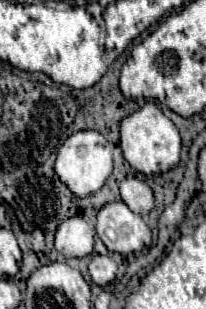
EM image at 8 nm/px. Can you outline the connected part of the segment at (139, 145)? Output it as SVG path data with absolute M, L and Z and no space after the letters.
M147 101L139 111L125 117L121 121L121 149L129 165L145 175L167 173L181 163L181 135L179 129L173 125L171 119L163 115L163 111L153 103Z

